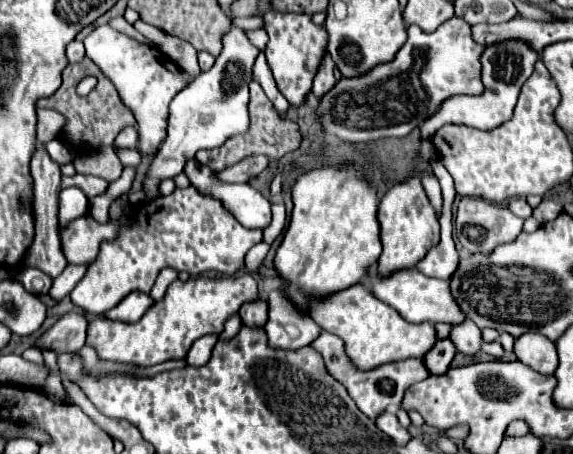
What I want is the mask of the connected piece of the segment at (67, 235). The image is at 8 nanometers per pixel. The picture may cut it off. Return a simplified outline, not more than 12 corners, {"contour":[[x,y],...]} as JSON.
{"contour":[[82,216],[60,226],[68,264],[92,264],[100,242],[120,224]]}

